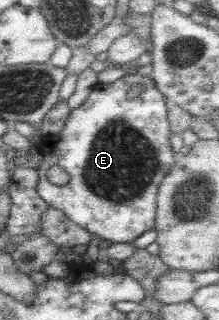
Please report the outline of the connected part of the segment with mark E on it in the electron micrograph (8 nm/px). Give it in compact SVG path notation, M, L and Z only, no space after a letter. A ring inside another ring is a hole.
M134 74L98 85L78 108L70 109L60 132L42 137L37 143L42 155L42 162L36 168L38 196L48 207L61 210L91 235L96 234L98 238L114 244L132 243L142 232L153 228L156 189L174 162L175 153L170 150L168 142L167 107L162 94L154 89L152 83L150 77ZM134 85L141 85L143 91L136 98L127 99L126 94ZM53 165L66 172L66 184L57 186L45 178L46 171Z

